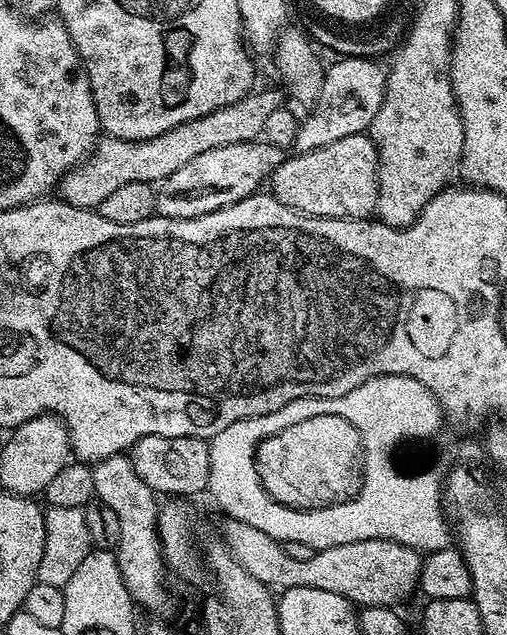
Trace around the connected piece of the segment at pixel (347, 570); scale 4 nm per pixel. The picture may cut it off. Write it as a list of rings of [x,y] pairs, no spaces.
[[[225,517],[222,537],[225,546],[254,580],[273,592],[290,588],[322,588],[322,592],[334,592],[347,598],[357,607],[390,606],[417,593],[420,569],[424,563],[421,551],[406,544],[398,544],[389,538],[358,540],[354,544],[338,544],[338,548],[317,550],[310,560],[294,560],[284,551],[284,543],[266,536],[242,520]]]

